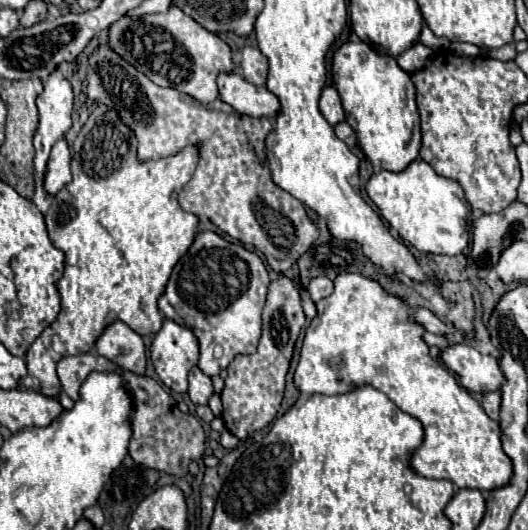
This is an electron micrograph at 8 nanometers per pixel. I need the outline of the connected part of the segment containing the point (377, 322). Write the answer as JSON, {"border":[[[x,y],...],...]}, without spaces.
{"border":[[[338,274],[334,292],[316,304],[318,314],[306,330],[300,360],[294,370],[294,386],[300,394],[346,394],[360,386],[374,386],[384,392],[402,412],[422,422],[424,440],[410,454],[410,468],[418,476],[446,478],[458,488],[474,488],[482,492],[506,486],[512,478],[512,462],[502,450],[500,426],[490,420],[466,388],[460,388],[452,372],[430,358],[422,340],[424,328],[408,322],[408,308],[400,298],[392,298],[378,282],[362,274]]]}

